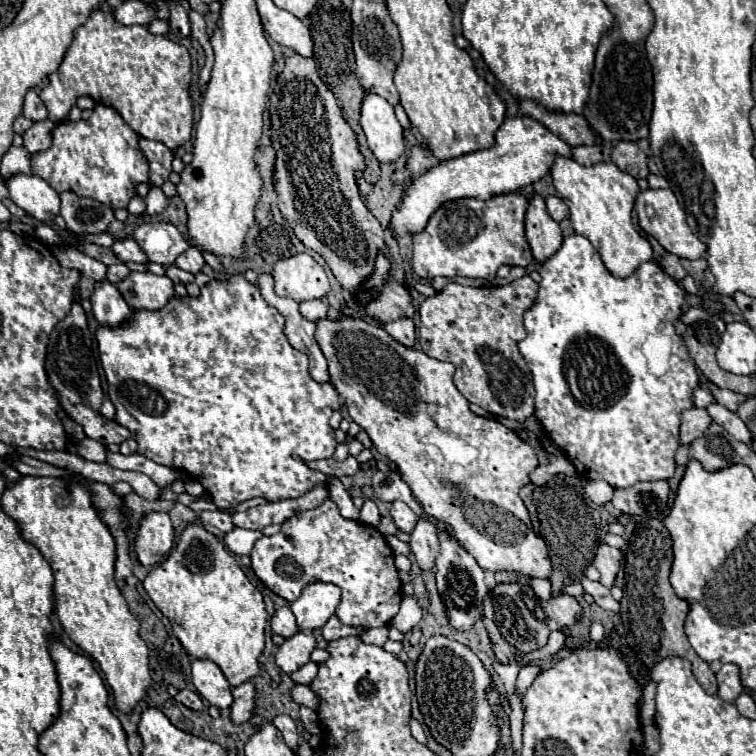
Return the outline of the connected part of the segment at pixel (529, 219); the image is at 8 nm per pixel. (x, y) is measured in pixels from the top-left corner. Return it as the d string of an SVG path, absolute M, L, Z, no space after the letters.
M536 194L530 200L528 212L526 212L526 238L534 258L540 264L550 260L562 246L562 238L564 238L562 230L558 222L554 222L546 212L544 198L540 194Z

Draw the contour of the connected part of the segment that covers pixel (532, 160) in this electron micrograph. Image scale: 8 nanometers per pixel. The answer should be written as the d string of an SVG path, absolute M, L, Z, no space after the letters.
M530 116L506 118L500 130L496 132L494 146L452 160L444 160L442 164L438 164L438 168L432 168L422 178L414 180L408 186L402 202L396 206L396 212L392 214L390 220L390 228L396 234L414 234L420 232L426 226L428 218L434 214L434 210L448 200L458 200L468 196L488 200L490 196L530 186L550 170L556 154L572 156L572 146Z

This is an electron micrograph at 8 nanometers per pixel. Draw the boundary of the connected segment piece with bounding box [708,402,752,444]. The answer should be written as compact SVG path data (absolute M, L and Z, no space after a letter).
M712 402L712 404L708 406L708 414L710 414L710 418L712 418L716 424L724 426L736 440L742 440L742 442L750 444L752 434L750 434L750 430L746 428L746 424L744 424L734 412L730 412L728 408L724 408L724 406L718 404L718 402Z

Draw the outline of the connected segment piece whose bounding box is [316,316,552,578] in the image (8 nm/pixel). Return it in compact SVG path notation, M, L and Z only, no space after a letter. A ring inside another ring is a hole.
M354 316L320 318L316 326L316 342L328 360L330 382L344 398L348 414L366 430L378 452L398 466L398 472L410 484L424 512L446 522L452 528L454 538L484 570L516 570L530 578L548 578L552 570L548 546L534 534L530 514L518 494L520 488L530 482L530 472L538 466L536 452L498 420L476 416L468 408L468 400L452 382L454 366L434 360L414 348L406 348L388 336L382 326L368 324ZM422 416L434 422L434 428L428 434L420 434Z

